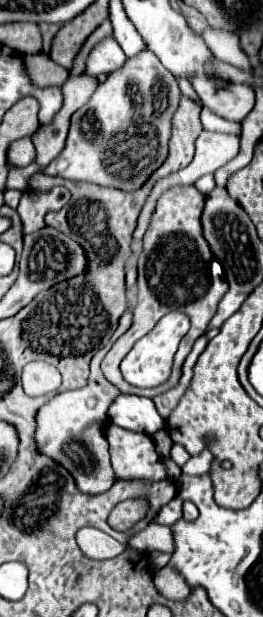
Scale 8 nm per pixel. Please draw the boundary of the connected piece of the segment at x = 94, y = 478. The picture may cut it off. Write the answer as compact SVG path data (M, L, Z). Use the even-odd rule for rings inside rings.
M112 335L110 343L102 347L92 363L90 363L90 379L88 385L84 385L78 391L66 391L54 395L42 411L38 411L36 417L36 445L38 451L56 459L62 467L66 467L82 493L88 495L100 495L106 493L114 483L116 475L112 471L110 453L108 453L108 439L106 439L106 423L108 423L108 407L114 403L114 399L120 395L120 389L110 385L100 369L100 363L110 349L110 345L116 341L116 335Z

